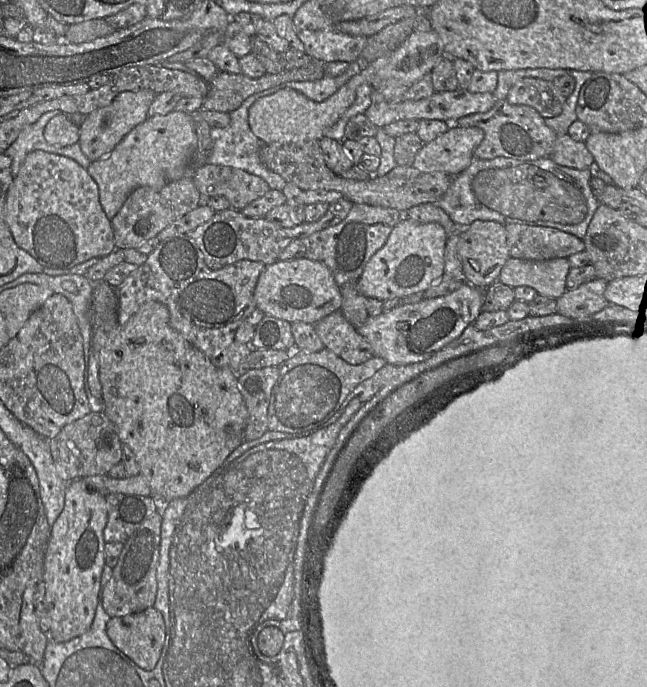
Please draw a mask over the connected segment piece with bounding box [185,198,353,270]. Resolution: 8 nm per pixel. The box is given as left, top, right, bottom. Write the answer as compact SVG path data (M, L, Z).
M342 198L330 204L326 214L313 223L298 224L293 228L284 228L263 218L250 218L233 208L217 212L208 222L195 230L185 233L201 250L205 264L212 270L239 260L260 261L266 266L278 261L279 254L293 241L302 240L315 232L335 226L349 214L353 203Z

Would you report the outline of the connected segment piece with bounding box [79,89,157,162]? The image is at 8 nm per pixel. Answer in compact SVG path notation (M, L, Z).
M149 89L125 91L117 95L108 106L99 108L87 116L79 126L79 144L90 162L99 160L112 152L118 143L137 125L148 117L148 110L157 94Z

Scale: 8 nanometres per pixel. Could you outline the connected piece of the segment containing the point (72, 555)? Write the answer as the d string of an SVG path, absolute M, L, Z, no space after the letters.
M83 479L68 482L64 507L51 526L44 555L42 580L50 618L50 640L67 642L87 632L92 625L105 565L103 530L107 520L105 495L88 488Z

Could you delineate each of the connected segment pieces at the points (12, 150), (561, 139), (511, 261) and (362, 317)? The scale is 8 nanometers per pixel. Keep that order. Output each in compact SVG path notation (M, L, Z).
M54 110L43 114L36 122L24 127L16 140L7 148L5 154L12 160L11 171L14 177L30 152L42 150L49 153L58 153L58 148L49 145L45 140L44 129L48 122L59 114L64 113Z
M569 134L557 137L550 158L561 166L577 170L589 169L594 162L585 143L573 140Z
M510 257L504 264L498 281L513 289L529 286L542 296L558 299L567 290L570 269L568 258L523 260Z
M348 282L340 288L342 295L340 311L355 328L383 312L383 301L362 295L358 291L357 282Z

